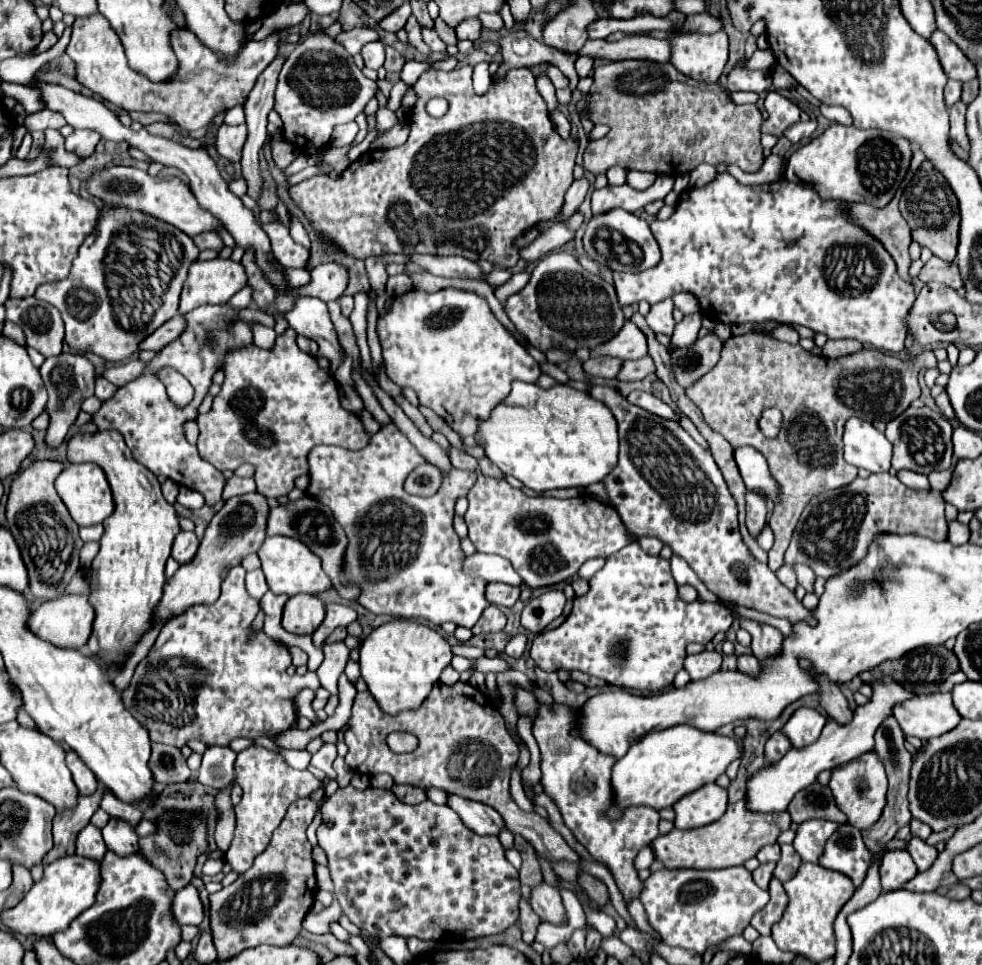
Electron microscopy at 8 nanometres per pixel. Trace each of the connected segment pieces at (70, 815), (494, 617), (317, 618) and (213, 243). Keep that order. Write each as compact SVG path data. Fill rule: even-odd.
M98 788L90 796L80 796L78 798L78 806L74 810L66 810L62 814L56 814L54 828L52 828L54 846L44 856L44 866L52 864L56 858L74 854L74 850L76 850L76 836L90 822L92 814L98 810L100 798L102 798L102 788Z
M488 606L486 612L482 614L482 618L474 624L472 632L474 634L484 634L484 632L500 632L506 626L506 616L500 608L496 606Z
M294 596L286 602L284 614L282 614L282 628L296 634L296 636L308 636L314 634L314 630L324 620L324 604L320 598L310 596Z
M204 232L204 234L198 234L192 238L194 244L200 248L200 250L206 250L206 248L214 248L214 250L222 250L224 244L220 240L220 236L216 232Z

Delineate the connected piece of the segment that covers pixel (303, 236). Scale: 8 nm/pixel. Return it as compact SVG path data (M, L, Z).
M292 216L292 226L290 226L290 235L292 236L295 242L302 244L308 250L310 250L311 242L308 233L305 230L302 222L300 222L298 218L294 218L294 216Z

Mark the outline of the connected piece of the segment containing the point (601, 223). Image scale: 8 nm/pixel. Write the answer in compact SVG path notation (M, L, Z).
M622 208L608 210L604 214L592 216L586 224L586 232L582 236L582 244L586 254L598 262L602 268L610 270L646 270L658 264L660 250L658 244L646 224L646 220L638 218L632 212L626 212Z

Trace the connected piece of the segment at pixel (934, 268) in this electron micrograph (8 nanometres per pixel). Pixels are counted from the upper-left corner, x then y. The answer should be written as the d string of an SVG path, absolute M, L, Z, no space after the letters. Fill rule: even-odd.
M932 256L932 258L924 264L924 268L922 268L922 272L920 272L920 280L926 282L926 284L928 284L928 282L942 282L942 284L954 288L954 290L960 290L960 288L964 286L964 284L962 284L962 276L960 276L960 272L958 272L956 260L944 262L942 258L936 258L936 256Z

